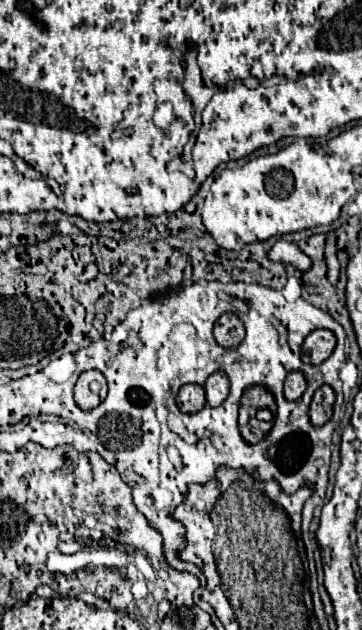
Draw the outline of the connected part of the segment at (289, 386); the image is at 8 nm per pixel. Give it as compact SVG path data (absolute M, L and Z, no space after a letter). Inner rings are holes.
M290 372L284 380L284 398L286 400L298 400L306 390L306 380L302 372Z

